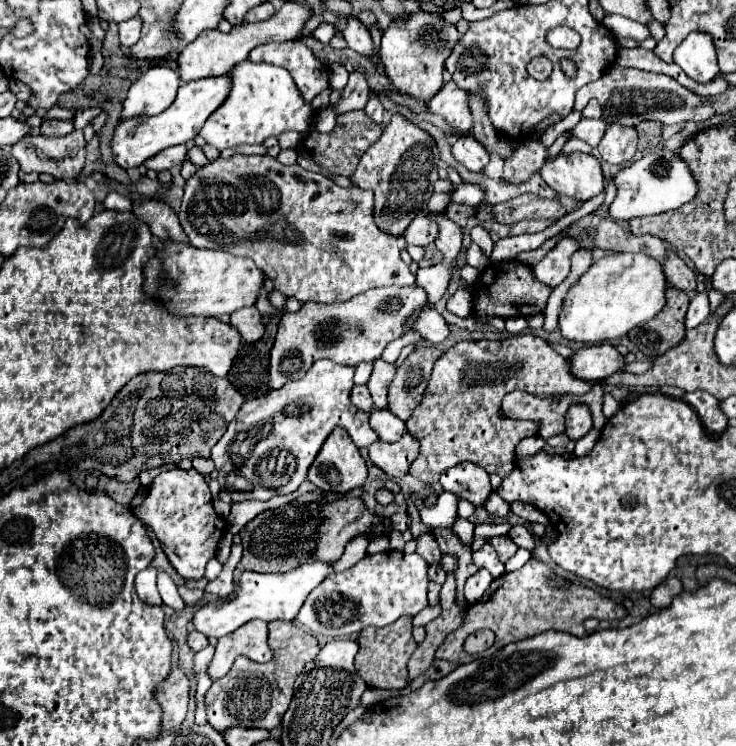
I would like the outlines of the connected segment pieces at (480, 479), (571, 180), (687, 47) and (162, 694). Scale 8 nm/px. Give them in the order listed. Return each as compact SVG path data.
M463 462L451 470L445 470L441 474L439 482L441 482L443 490L469 500L475 506L481 506L481 504L477 504L477 500L479 502L487 500L491 494L491 486L487 486L489 474L473 462Z
M579 152L569 154L569 156L559 154L557 158L545 162L545 166L541 168L541 176L555 192L559 192L563 196L573 196L581 202L591 200L597 194L605 192L605 178L603 178L603 172L601 172L601 162L591 154L579 154Z
M689 34L675 50L675 64L679 64L689 78L699 84L709 84L719 76L717 54L711 38L705 34Z
M179 664L173 666L163 686L159 686L157 698L163 706L163 730L177 730L185 720L189 700L189 680Z

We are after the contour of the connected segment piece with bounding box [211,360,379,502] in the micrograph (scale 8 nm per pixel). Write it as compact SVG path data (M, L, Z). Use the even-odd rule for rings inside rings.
M315 360L301 380L287 382L279 390L247 400L233 426L213 446L211 460L215 462L217 482L229 492L233 502L269 500L273 496L295 492L307 476L315 454L335 426L343 426L357 448L371 446L379 436L367 426L369 414L363 414L349 400L355 368L339 366L331 360ZM245 478L245 482L235 482Z

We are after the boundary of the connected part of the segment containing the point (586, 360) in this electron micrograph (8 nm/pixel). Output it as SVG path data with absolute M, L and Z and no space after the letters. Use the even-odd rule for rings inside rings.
M597 344L575 350L575 356L571 358L573 374L583 380L607 378L621 372L625 366L625 356L621 356L611 344Z

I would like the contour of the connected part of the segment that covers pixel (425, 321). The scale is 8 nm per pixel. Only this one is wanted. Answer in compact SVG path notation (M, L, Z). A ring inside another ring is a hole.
M431 308L431 310L423 310L423 318L419 318L419 326L415 326L415 330L419 334L425 336L427 342L443 342L449 336L449 326L443 320L443 316Z

